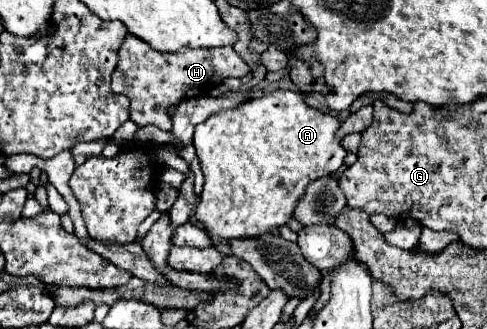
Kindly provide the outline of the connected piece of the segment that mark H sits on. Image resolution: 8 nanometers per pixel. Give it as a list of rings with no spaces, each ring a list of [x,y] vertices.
[[[127,34],[121,50],[119,62],[113,72],[111,90],[117,94],[125,94],[131,100],[131,120],[139,126],[153,124],[161,130],[171,130],[171,122],[167,116],[167,108],[187,100],[209,94],[215,86],[219,86],[227,78],[245,78],[249,74],[249,66],[245,60],[233,50],[233,46],[211,48],[211,50],[179,50],[177,54],[159,54],[159,50],[151,50],[143,40]]]

